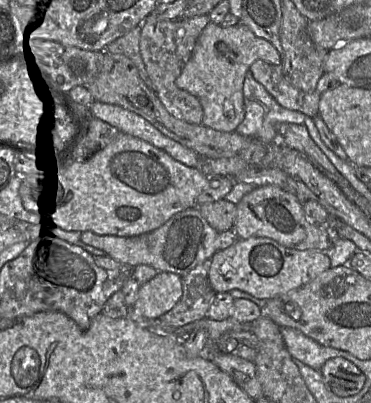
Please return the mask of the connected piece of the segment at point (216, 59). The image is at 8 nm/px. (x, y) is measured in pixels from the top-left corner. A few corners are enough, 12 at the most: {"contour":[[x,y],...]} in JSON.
{"contour":[[209,22],[176,85],[202,124],[234,132],[256,60],[280,55],[239,22]]}

